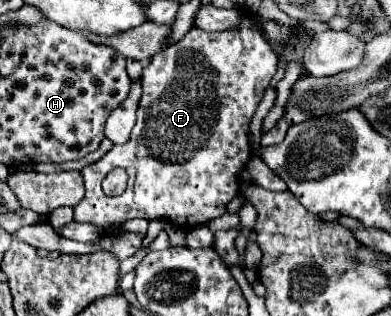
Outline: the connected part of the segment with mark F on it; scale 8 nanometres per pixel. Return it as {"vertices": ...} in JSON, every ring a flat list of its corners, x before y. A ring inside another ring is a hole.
{"vertices":[[242,21,240,27,224,31,224,33,208,33,204,29,192,27,178,43,174,43,172,47,166,47,164,51,160,51,160,55,154,55,148,61,148,65,144,67,144,73,142,73,142,97,140,97,140,103,138,103,138,119,136,119,136,125,132,129,132,137,130,137,130,141,126,145,114,145,100,161,96,161,90,167,82,169,84,185,86,185,86,195,74,207,74,221,92,223,96,227,108,229,114,223,124,223,124,221,130,221,130,219,136,219,136,217,144,217,144,219,156,219,156,217,160,217,160,219,168,219,168,221,172,221,172,223,176,223,180,227,196,227,196,225,202,225,206,221,212,221,216,217,222,217,226,213,226,205,234,197,238,197,238,191,240,191,240,173,242,173,242,169,246,167,246,163,248,163,248,159,252,155,252,149,248,145,248,125,250,125,250,121,252,121,252,117,254,117,254,113,258,109,258,103,262,99,264,89,268,87,270,79,276,73,276,65,278,65,276,55,266,45,266,41,262,39,258,27,252,25,252,21],[116,167,122,167,128,173,128,189,120,197,108,197,102,191,102,181]]}

